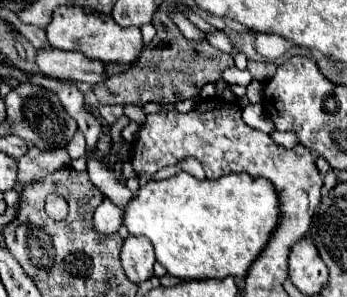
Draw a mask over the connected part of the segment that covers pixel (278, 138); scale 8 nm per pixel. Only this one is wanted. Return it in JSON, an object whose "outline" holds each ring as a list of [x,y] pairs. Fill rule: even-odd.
{"outline":[[[274,131],[274,133],[272,133],[272,139],[274,139],[278,145],[288,147],[288,149],[292,149],[292,147],[298,143],[296,133],[292,133],[292,131],[286,131],[286,133],[282,133],[282,131]]]}

